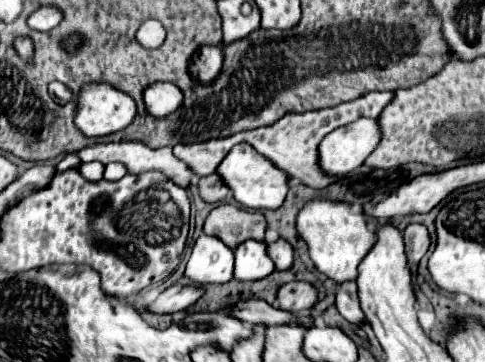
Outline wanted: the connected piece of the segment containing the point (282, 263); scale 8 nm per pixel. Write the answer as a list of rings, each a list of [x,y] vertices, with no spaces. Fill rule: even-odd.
[[[278,238],[276,242],[268,244],[266,250],[268,250],[268,256],[272,258],[272,262],[274,262],[274,266],[278,270],[288,270],[292,266],[292,262],[294,262],[294,250],[292,250],[292,246],[286,240]]]

